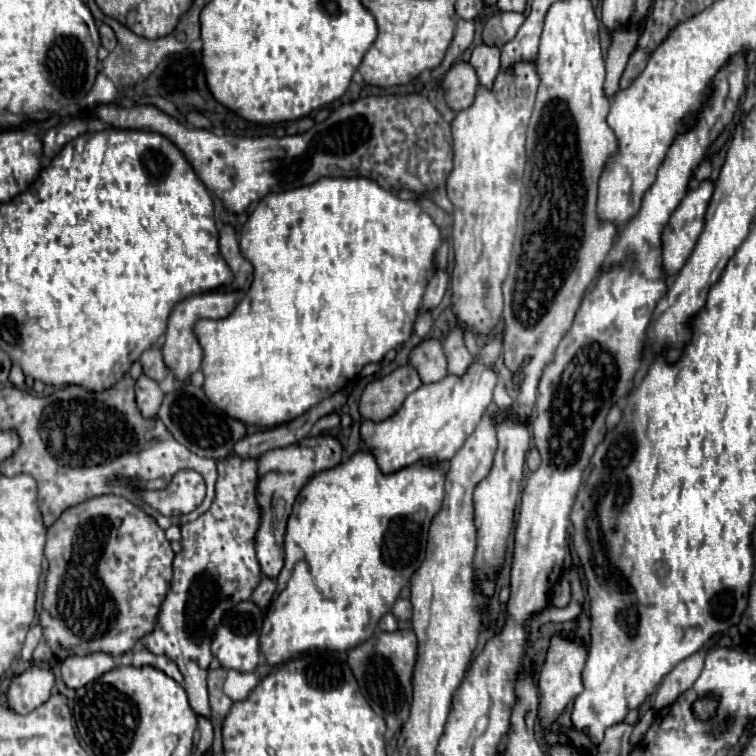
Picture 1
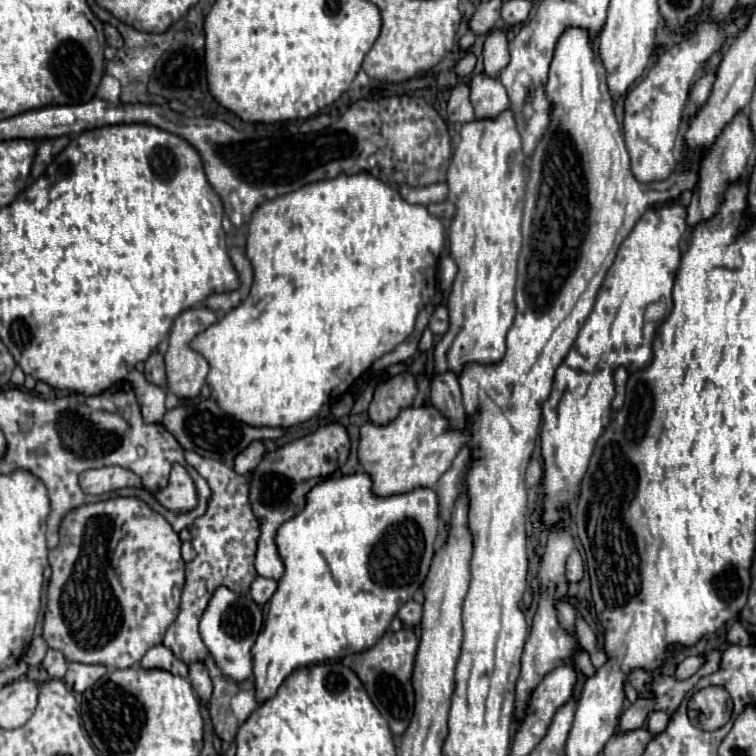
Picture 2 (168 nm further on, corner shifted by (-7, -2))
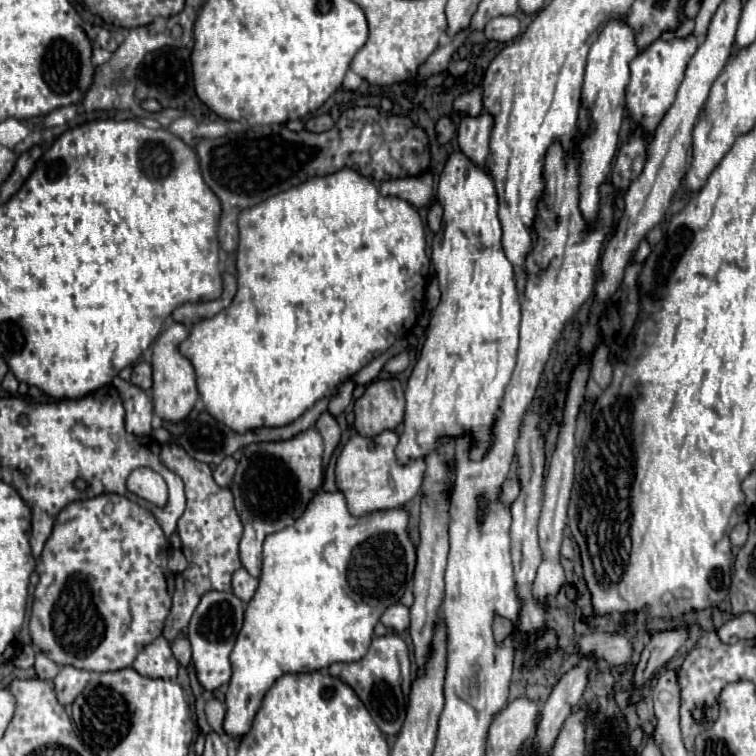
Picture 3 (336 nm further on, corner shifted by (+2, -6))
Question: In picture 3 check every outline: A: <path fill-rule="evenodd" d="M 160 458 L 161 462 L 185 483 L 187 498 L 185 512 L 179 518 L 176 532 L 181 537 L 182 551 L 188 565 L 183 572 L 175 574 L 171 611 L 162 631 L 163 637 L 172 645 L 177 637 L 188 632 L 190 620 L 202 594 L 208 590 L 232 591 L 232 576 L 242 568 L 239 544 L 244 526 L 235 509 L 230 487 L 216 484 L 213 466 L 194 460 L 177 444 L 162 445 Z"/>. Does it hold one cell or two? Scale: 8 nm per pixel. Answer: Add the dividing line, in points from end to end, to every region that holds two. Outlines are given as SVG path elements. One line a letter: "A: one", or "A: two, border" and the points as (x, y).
A: one

